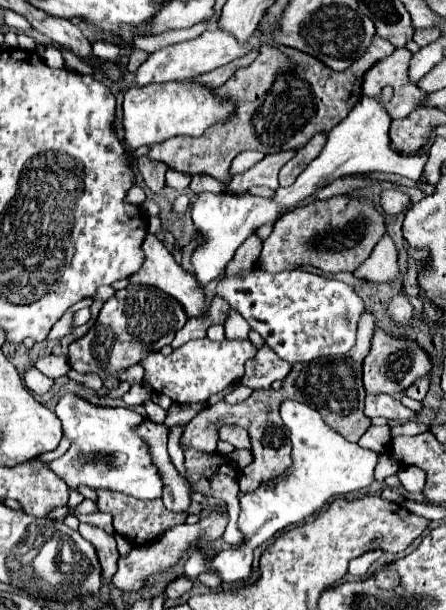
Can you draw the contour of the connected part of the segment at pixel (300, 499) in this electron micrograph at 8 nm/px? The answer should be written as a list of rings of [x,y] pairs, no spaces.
[[[287,400],[281,404],[281,418],[285,426],[291,430],[291,442],[293,442],[293,464],[281,474],[279,478],[273,478],[271,482],[259,486],[251,494],[243,494],[239,498],[241,502],[241,514],[239,514],[239,530],[243,532],[243,544],[239,548],[229,548],[217,552],[215,558],[207,560],[201,550],[197,550],[185,564],[185,576],[197,578],[207,564],[211,564],[223,578],[223,582],[239,582],[249,578],[251,574],[251,558],[253,550],[267,542],[283,528],[297,524],[317,512],[331,496],[337,494],[349,494],[361,488],[367,488],[375,478],[373,470],[379,460],[379,454],[373,450],[365,450],[359,444],[347,442],[341,434],[331,430],[321,414],[307,404]]]

